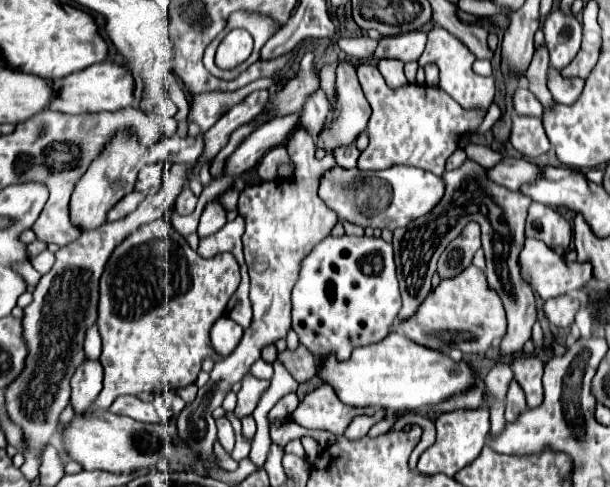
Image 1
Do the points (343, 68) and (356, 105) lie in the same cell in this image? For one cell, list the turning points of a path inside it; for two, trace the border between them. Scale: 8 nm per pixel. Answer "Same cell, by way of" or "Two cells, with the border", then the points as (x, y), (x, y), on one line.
Same cell, by way of (342, 87)

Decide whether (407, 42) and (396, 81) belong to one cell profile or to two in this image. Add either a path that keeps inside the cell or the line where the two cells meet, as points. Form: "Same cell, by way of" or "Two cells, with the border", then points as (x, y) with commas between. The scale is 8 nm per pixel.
Two cells, with the border (376, 63), (380, 61), (380, 59), (388, 58), (403, 61), (403, 64), (405, 64)

